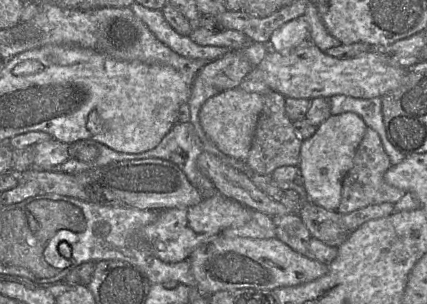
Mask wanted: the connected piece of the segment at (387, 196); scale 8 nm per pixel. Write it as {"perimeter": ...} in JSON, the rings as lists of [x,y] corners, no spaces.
{"perimeter":[[[367,127],[356,150],[353,165],[343,180],[341,200],[336,211],[345,215],[370,205],[385,202],[397,203],[406,192],[385,182],[384,174],[390,167],[391,162],[383,148],[379,135],[373,129]]]}

